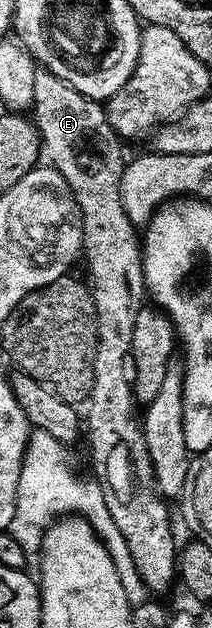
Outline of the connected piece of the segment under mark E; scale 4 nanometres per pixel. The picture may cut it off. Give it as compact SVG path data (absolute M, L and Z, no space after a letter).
M42 68L35 72L31 110L33 123L42 143L42 153L46 161L57 172L61 172L61 176L65 176L75 203L83 214L83 249L85 262L87 258L87 270L91 273L89 285L95 305L99 341L97 357L93 360L93 388L85 406L85 440L87 438L91 444L91 462L95 465L96 474L94 477L103 493L105 508L109 508L109 516L113 516L113 524L117 524L121 536L125 536L139 579L145 583L148 591L163 590L177 578L177 546L175 548L175 534L171 531L171 514L167 511L167 502L156 486L149 444L143 435L141 410L135 400L133 324L137 324L137 312L141 312L145 305L147 285L143 279L141 238L138 233L135 235L136 225L129 220L121 200L124 143L109 124L107 111L100 103L77 92L77 88Z

